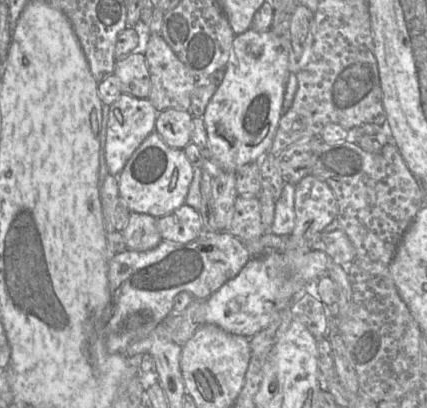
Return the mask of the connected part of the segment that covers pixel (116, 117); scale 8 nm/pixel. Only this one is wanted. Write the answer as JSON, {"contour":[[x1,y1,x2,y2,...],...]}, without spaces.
{"contour":[[122,93,109,105,105,139,105,161,108,172,118,176,133,152,155,131,158,111,148,98,138,98]]}

